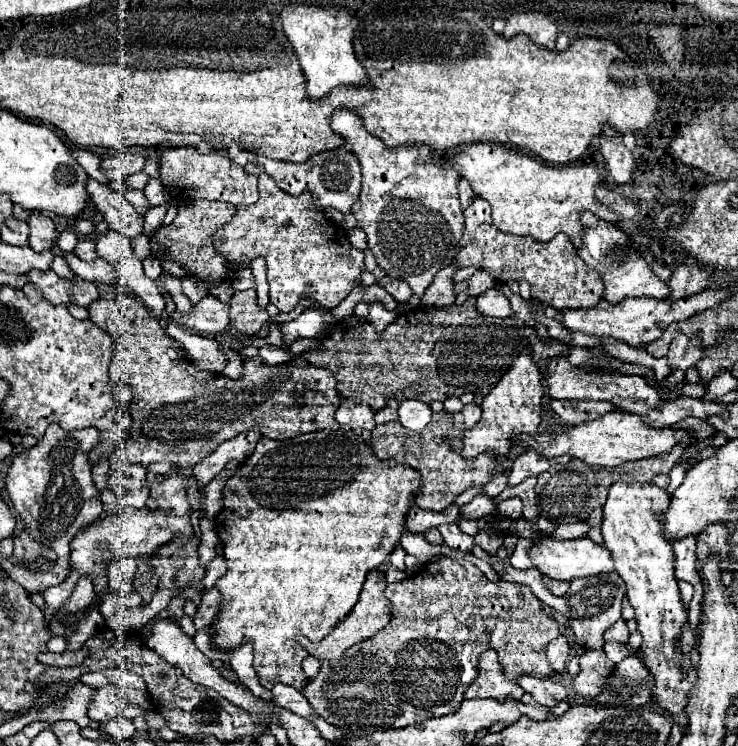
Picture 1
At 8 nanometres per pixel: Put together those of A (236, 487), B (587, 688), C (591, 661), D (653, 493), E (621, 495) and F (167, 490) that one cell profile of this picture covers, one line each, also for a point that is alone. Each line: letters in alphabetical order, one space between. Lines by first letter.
A
B C
D E
F

